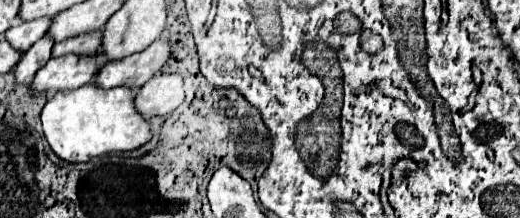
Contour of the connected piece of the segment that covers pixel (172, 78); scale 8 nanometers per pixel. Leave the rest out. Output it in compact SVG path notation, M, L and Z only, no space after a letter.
M160 73L152 77L144 87L136 91L134 97L136 111L146 119L156 115L164 117L172 113L182 101L184 101L182 77L176 73Z

